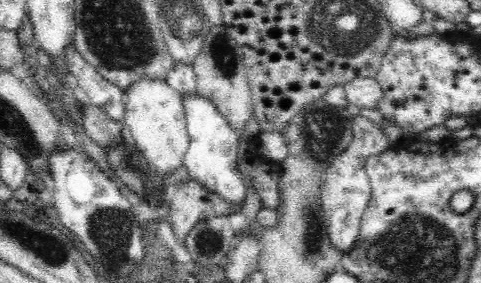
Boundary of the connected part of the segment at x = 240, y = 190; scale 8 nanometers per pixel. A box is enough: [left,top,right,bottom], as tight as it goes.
[183,94,247,212]

